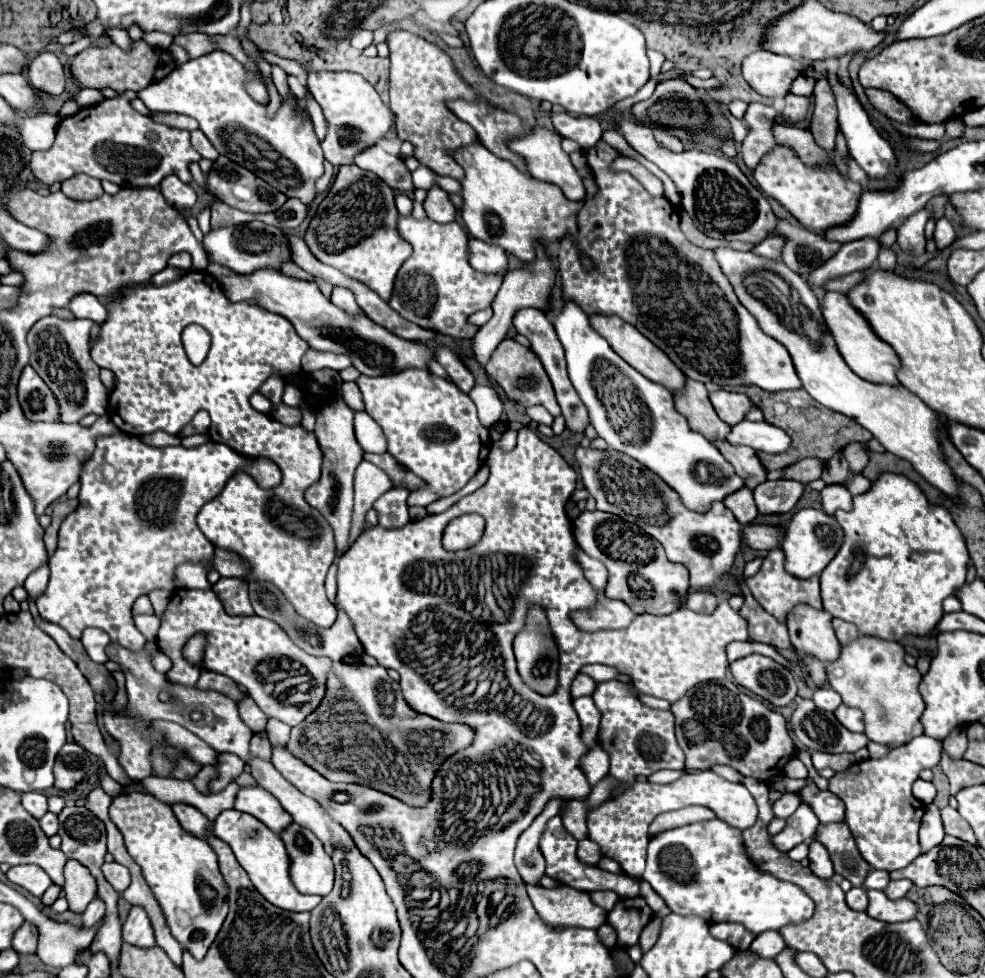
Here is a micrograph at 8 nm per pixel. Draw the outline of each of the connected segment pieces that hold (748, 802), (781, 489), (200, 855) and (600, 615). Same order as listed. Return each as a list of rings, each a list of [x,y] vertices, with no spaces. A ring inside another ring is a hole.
[[[702,770],[694,774],[682,774],[672,784],[638,782],[634,788],[626,790],[620,796],[592,808],[588,814],[588,838],[600,846],[604,856],[614,858],[628,876],[640,880],[644,872],[644,862],[646,862],[646,846],[650,840],[648,826],[658,814],[668,810],[678,810],[690,804],[700,804],[714,810],[714,814],[720,820],[740,830],[750,828],[754,820],[758,818],[756,800],[750,796],[744,784],[732,784],[710,770]]]
[[[776,480],[760,484],[754,490],[754,500],[758,502],[760,514],[774,514],[774,512],[790,512],[798,498],[804,492],[804,484],[798,480]]]
[[[124,792],[114,798],[110,804],[110,820],[122,832],[132,860],[142,868],[162,908],[170,934],[180,942],[182,950],[202,960],[228,914],[228,886],[218,870],[216,852],[206,840],[184,832],[172,808],[150,800],[146,792]]]
[[[598,594],[598,604],[592,612],[574,612],[572,620],[582,630],[604,630],[604,628],[626,628],[636,614],[622,600],[610,600]]]

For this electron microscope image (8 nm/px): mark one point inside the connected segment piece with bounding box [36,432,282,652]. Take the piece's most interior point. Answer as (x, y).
(132, 530)

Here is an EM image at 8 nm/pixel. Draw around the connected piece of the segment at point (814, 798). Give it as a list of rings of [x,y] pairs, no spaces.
[[[808,782],[798,794],[804,802],[808,802],[812,806],[812,810],[816,812],[816,816],[822,824],[844,822],[844,804],[832,792],[822,792],[816,788],[814,782]]]

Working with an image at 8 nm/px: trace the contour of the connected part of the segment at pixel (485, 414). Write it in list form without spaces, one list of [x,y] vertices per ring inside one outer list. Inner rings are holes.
[[[475,385],[469,396],[478,406],[478,418],[481,424],[489,429],[492,425],[500,422],[504,404],[500,396],[489,385]]]

